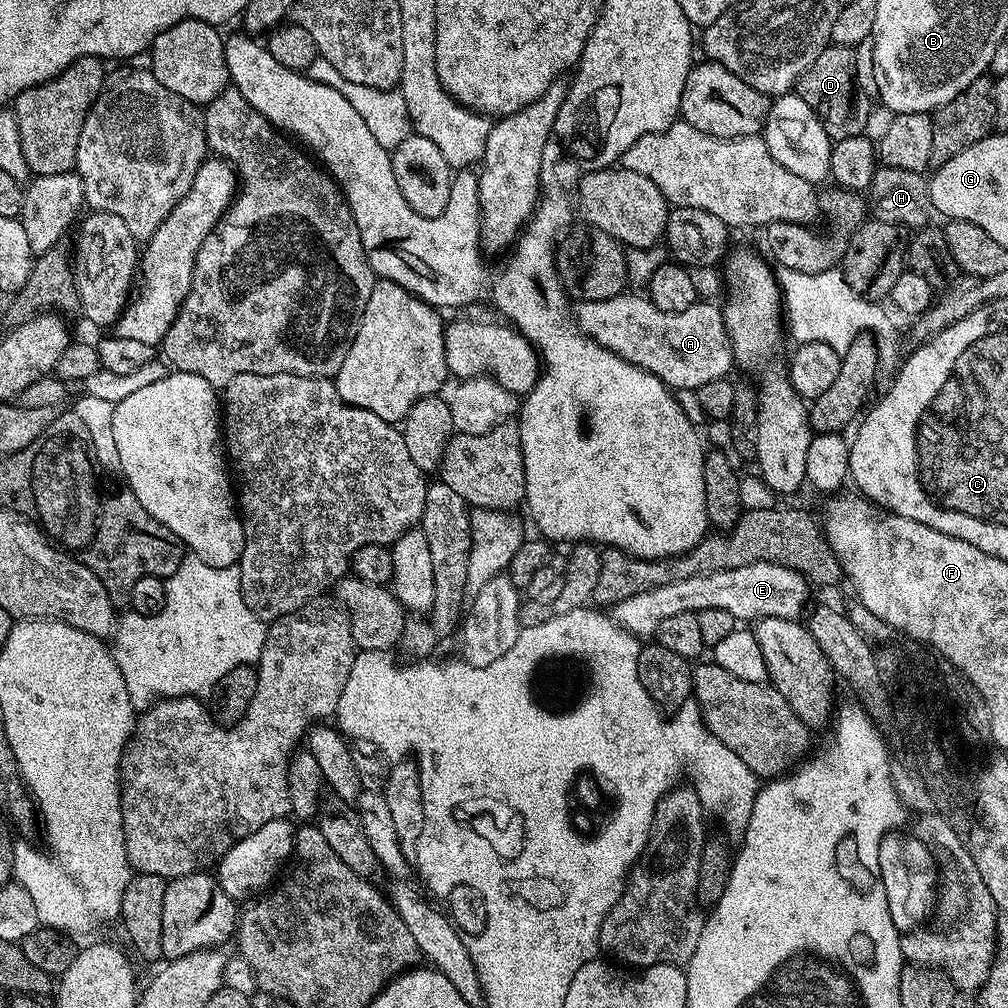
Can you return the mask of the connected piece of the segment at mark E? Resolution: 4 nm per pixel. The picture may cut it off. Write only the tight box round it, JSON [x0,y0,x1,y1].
[610,560,810,638]

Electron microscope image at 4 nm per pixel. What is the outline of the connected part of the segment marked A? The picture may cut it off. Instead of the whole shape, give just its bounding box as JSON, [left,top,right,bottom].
[574,294,733,426]

